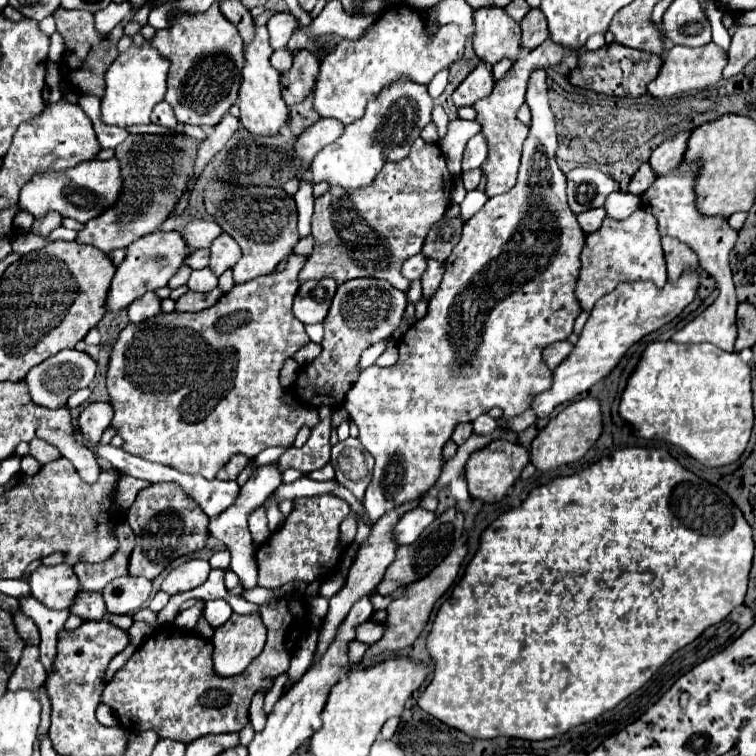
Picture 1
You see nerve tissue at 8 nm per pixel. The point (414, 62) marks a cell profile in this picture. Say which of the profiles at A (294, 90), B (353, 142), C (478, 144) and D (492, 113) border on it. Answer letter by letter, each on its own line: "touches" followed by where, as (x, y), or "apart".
A: touches (317, 73)
B: touches (381, 91)
C: apart
D: apart

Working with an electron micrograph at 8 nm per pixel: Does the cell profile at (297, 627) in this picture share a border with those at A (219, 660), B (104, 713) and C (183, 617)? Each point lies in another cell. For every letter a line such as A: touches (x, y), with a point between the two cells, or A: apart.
A: touches (248, 664)
B: touches (113, 711)
C: touches (181, 629)

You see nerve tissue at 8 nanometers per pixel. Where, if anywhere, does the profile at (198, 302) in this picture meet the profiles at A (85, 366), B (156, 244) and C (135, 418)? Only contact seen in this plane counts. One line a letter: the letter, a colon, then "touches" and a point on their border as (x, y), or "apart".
A: apart
B: apart
C: touches (200, 310)

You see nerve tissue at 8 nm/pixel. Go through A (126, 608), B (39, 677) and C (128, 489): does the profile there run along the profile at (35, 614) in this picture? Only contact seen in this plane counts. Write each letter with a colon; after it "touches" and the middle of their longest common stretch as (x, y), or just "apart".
A: apart
B: touches (41, 661)
C: apart

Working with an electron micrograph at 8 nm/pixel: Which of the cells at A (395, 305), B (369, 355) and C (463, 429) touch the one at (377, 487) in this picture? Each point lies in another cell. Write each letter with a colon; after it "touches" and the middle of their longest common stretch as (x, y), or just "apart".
A: touches (349, 389)
B: touches (367, 367)
C: touches (456, 425)

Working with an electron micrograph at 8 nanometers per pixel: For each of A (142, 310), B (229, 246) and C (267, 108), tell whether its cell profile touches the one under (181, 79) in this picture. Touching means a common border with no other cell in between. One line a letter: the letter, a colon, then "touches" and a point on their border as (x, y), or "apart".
A: apart
B: apart
C: touches (240, 74)

